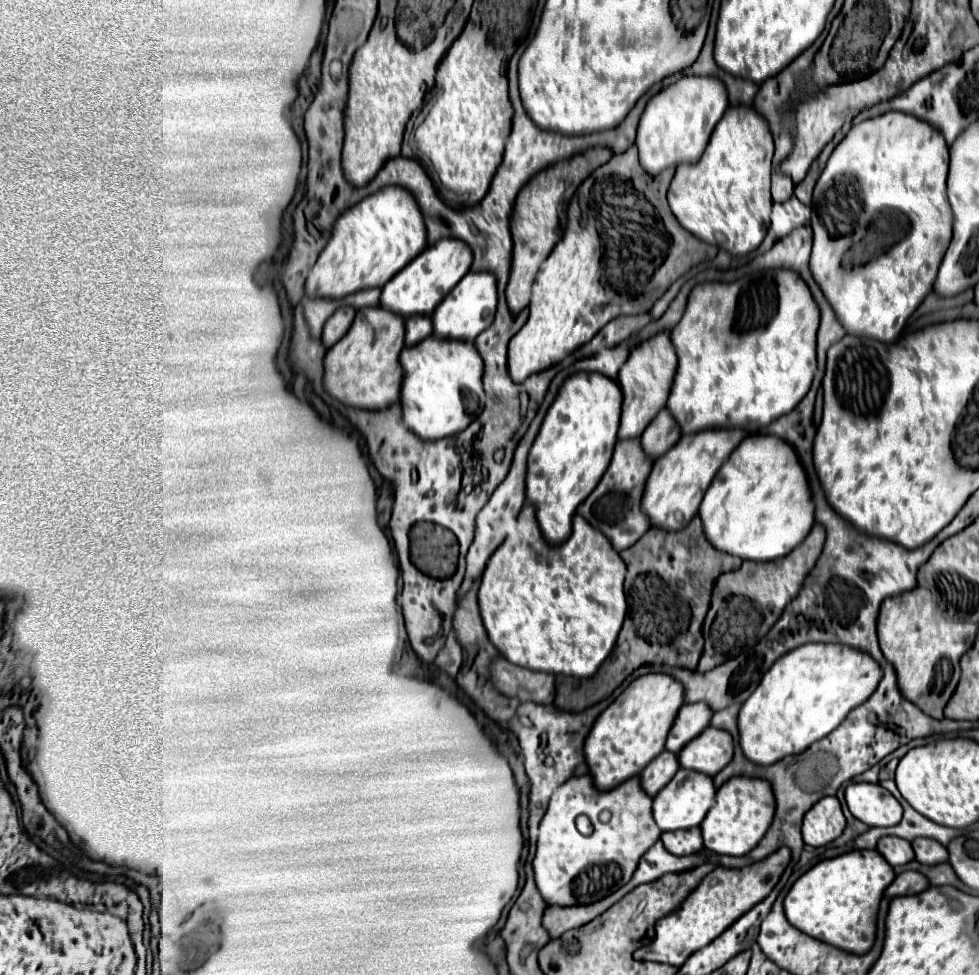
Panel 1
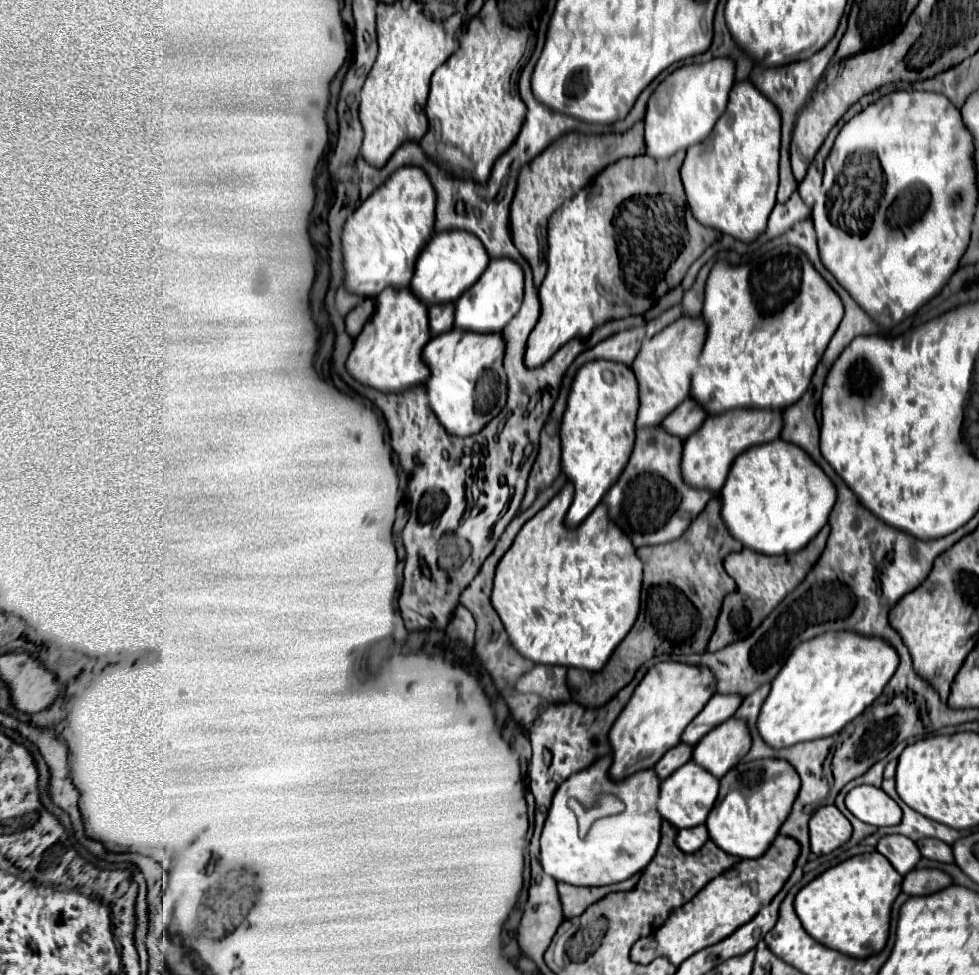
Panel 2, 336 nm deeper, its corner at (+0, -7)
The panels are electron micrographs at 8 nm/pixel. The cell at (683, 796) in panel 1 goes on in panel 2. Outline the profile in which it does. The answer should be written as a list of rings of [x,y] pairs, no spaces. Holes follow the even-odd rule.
[[[688,761],[684,767],[680,767],[680,771],[676,771],[676,775],[664,779],[660,787],[658,811],[676,829],[690,829],[706,821],[716,797],[718,797],[718,779],[712,773],[704,771],[704,767],[700,767],[698,763]]]

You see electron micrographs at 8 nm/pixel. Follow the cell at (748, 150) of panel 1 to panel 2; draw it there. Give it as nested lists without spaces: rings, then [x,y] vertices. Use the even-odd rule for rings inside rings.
[[[750,81],[734,83],[730,101],[724,115],[716,121],[712,135],[696,147],[688,147],[682,165],[682,183],[686,189],[688,205],[694,217],[708,227],[720,229],[744,243],[752,243],[766,229],[768,215],[776,203],[778,187],[778,159],[780,159],[780,113],[770,99],[764,99]]]

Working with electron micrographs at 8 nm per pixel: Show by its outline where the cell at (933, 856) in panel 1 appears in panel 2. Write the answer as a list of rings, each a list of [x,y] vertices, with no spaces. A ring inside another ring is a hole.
[[[922,839],[916,843],[922,857],[942,861],[942,863],[954,863],[952,859],[952,847],[940,839]]]

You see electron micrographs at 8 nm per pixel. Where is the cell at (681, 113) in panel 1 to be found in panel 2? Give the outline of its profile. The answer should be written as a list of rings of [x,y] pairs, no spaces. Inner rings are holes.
[[[716,57],[708,63],[684,65],[672,71],[652,93],[648,101],[646,123],[646,155],[666,159],[678,149],[704,141],[718,117],[724,113],[728,93],[734,85],[734,61],[730,57]]]

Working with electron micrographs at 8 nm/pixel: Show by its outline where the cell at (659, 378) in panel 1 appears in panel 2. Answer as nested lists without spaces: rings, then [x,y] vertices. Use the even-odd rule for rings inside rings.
[[[684,315],[644,343],[644,347],[640,349],[632,363],[632,371],[636,373],[640,385],[640,411],[636,421],[638,429],[660,425],[664,417],[672,413],[690,395],[690,377],[694,371],[694,363],[704,347],[704,339],[706,339],[704,317]]]

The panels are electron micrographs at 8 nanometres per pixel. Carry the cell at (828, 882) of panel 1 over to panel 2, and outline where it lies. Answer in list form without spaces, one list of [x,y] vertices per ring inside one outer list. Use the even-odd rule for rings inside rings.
[[[878,851],[856,855],[830,867],[796,895],[794,909],[808,935],[844,955],[866,959],[880,953],[888,941],[890,909],[900,895],[902,875]]]

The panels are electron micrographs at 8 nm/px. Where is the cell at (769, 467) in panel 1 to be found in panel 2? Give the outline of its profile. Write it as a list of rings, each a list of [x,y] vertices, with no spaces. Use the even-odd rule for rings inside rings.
[[[782,439],[740,453],[720,491],[722,519],[728,531],[748,549],[764,555],[794,553],[806,547],[826,525],[836,503],[836,489],[812,457]]]

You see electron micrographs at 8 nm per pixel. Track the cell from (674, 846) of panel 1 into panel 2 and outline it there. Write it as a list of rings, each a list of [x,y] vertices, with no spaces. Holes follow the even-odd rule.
[[[698,825],[694,829],[680,829],[678,837],[676,837],[676,845],[686,853],[698,851],[706,841],[708,841],[706,825]]]

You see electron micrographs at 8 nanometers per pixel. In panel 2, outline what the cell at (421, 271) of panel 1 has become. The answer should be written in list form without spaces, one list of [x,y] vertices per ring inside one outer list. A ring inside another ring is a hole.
[[[468,231],[436,233],[418,257],[410,289],[426,305],[456,301],[468,287],[472,287],[472,283],[476,283],[476,279],[488,267],[488,261],[490,257],[484,251],[484,245],[476,239],[476,235]]]

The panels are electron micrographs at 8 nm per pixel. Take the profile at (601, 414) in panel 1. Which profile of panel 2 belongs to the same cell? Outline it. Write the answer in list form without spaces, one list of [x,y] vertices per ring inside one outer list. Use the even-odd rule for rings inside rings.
[[[590,361],[584,367],[578,369],[574,381],[572,381],[572,389],[570,389],[570,397],[568,397],[568,407],[562,419],[562,429],[560,429],[560,437],[562,437],[562,471],[566,473],[566,477],[574,483],[576,487],[576,495],[574,501],[570,505],[570,511],[566,515],[566,525],[568,527],[576,527],[582,523],[584,517],[588,517],[588,513],[602,501],[604,493],[616,483],[616,479],[620,477],[622,469],[626,467],[632,447],[634,447],[634,423],[636,423],[636,411],[638,411],[638,383],[634,377],[634,371],[622,363],[614,363],[614,361]]]

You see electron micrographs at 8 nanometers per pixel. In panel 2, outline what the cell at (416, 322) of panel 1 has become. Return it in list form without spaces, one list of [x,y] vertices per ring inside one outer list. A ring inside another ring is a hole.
[[[440,303],[436,307],[430,307],[432,335],[440,335],[444,331],[450,331],[452,323],[454,323],[454,303]]]

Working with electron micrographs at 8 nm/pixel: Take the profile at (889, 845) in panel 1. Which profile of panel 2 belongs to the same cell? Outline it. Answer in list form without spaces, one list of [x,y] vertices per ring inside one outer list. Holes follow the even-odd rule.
[[[886,835],[878,841],[876,849],[894,865],[900,875],[912,871],[922,857],[916,843],[904,835]]]

